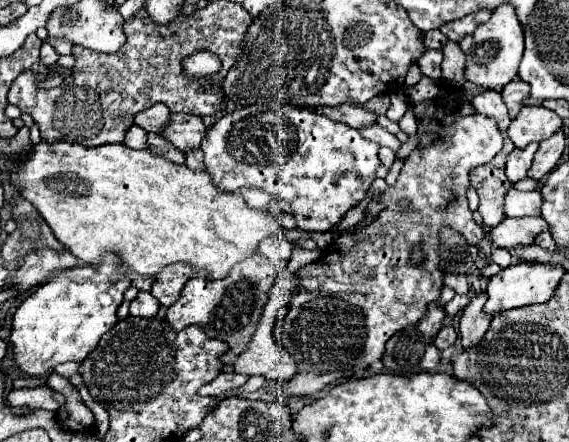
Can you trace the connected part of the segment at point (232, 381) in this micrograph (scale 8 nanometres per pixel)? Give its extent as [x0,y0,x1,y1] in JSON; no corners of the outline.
[198,374,248,396]

